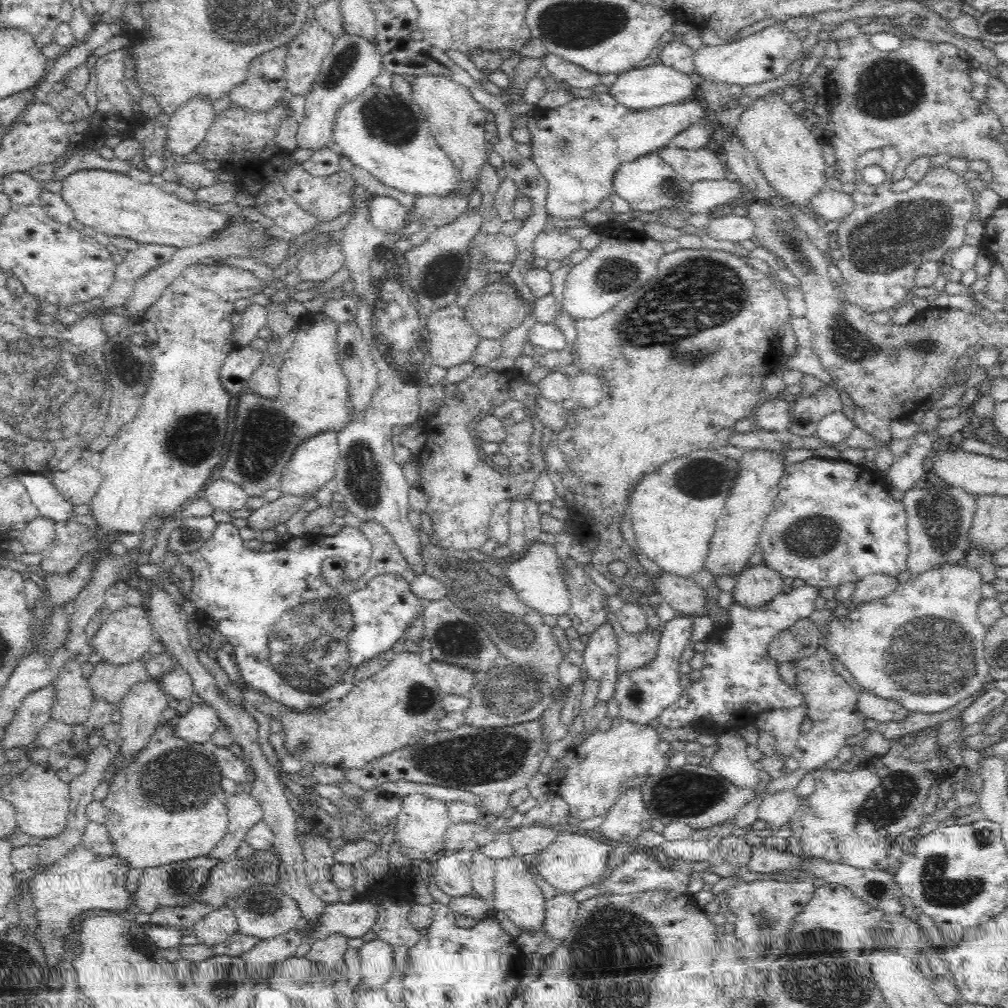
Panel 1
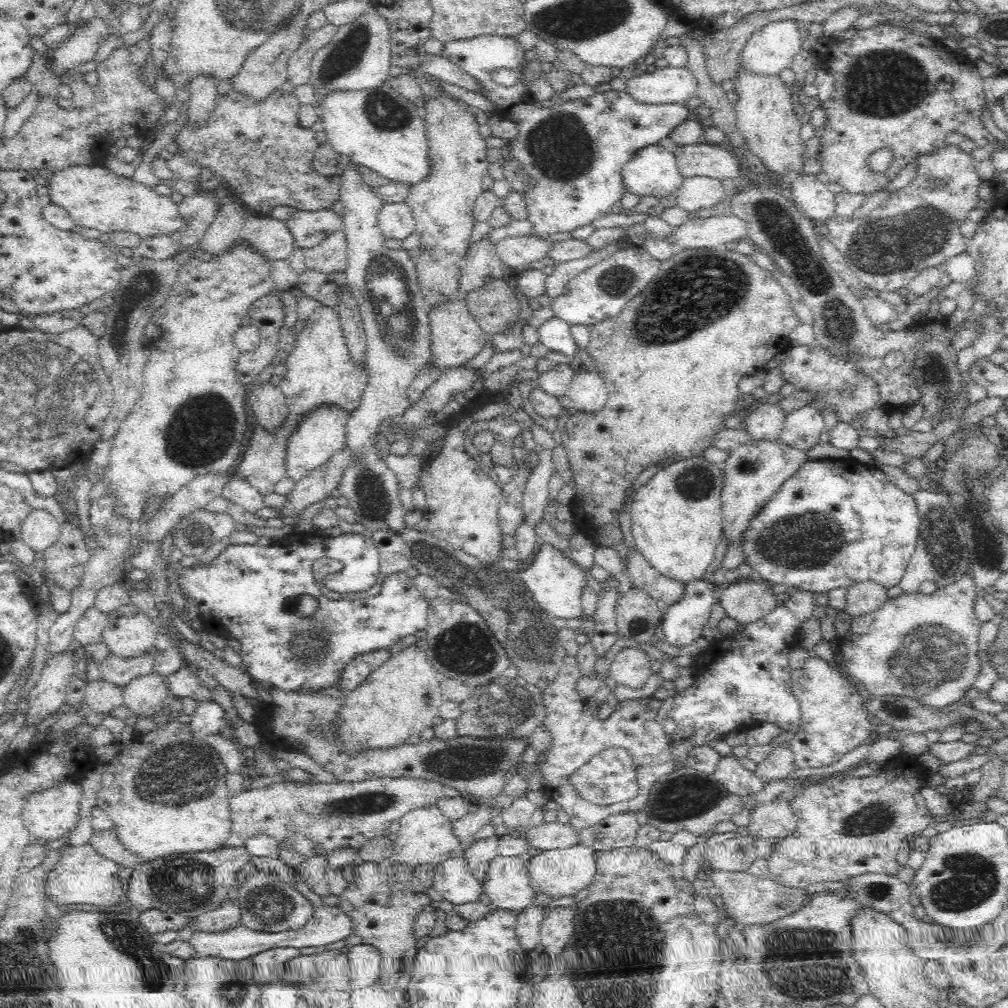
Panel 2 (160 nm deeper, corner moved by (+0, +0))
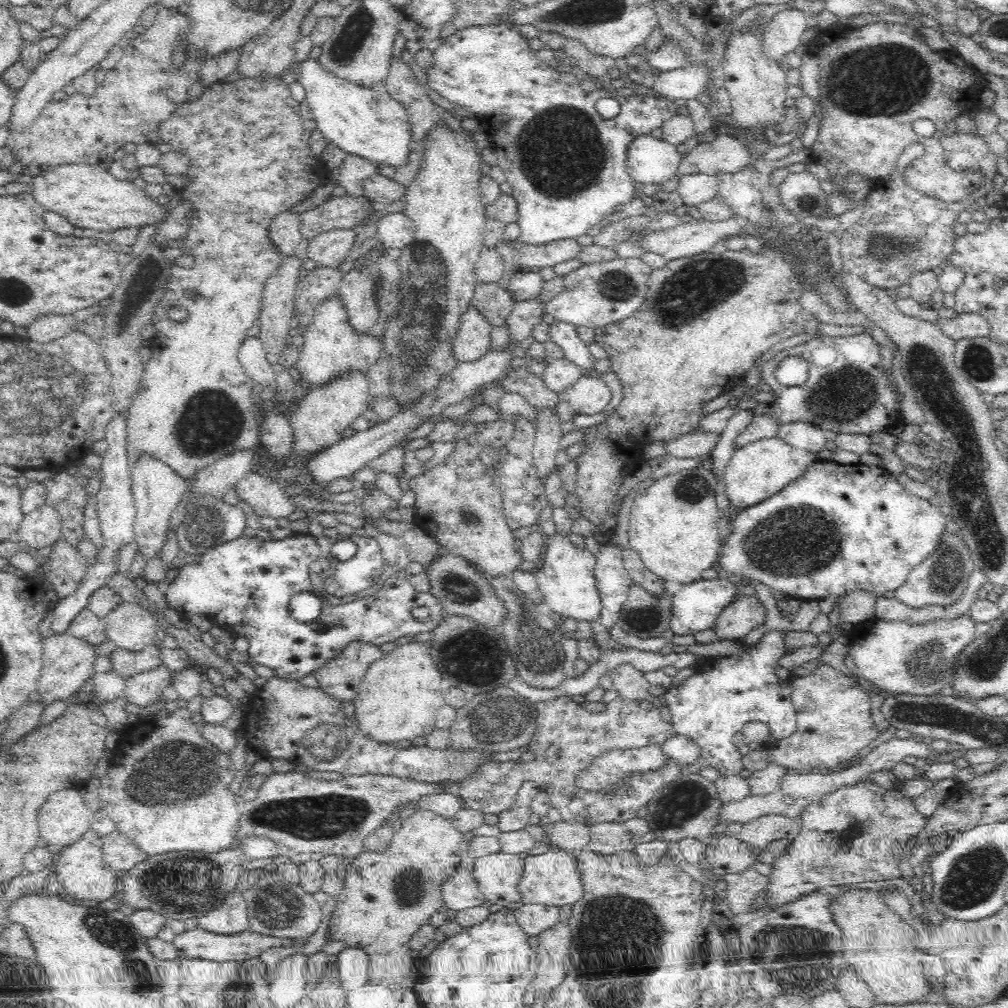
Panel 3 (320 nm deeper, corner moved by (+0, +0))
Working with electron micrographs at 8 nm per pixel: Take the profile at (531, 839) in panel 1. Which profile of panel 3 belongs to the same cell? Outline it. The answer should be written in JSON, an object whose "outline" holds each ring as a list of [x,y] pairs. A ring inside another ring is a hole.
{"outline":[[[564,820],[544,826],[545,833],[550,836],[550,843],[562,851],[572,852],[586,849],[591,836],[591,825],[569,823]]]}

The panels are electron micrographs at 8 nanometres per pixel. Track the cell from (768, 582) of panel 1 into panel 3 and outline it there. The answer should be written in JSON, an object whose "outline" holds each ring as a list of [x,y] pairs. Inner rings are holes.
{"outline":[[[740,595],[718,615],[712,626],[718,641],[739,642],[751,630],[764,624],[766,611],[754,595]]]}

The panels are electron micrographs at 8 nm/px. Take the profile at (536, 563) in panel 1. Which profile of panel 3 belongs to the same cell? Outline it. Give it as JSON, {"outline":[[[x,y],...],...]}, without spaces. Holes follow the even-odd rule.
{"outline":[[[562,528],[560,534],[550,534],[546,539],[545,546],[546,553],[544,554],[544,559],[539,563],[534,573],[538,586],[541,592],[543,592],[546,611],[552,611],[555,614],[559,614],[565,618],[573,618],[576,621],[588,621],[591,623],[598,620],[602,603],[595,579],[596,554],[590,552],[586,546],[582,550],[576,548],[572,544],[569,534],[566,534],[566,528]]]}

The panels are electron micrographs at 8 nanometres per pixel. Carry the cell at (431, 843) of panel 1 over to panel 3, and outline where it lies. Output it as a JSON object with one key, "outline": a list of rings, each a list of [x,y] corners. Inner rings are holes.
{"outline":[[[420,808],[403,821],[398,831],[390,833],[388,858],[372,858],[372,854],[363,851],[347,861],[344,887],[339,895],[333,897],[336,907],[330,912],[327,940],[343,942],[345,948],[364,950],[370,961],[370,983],[413,988],[418,979],[419,965],[415,965],[410,957],[410,941],[415,932],[429,924],[430,918],[445,904],[442,886],[446,884],[446,880],[452,878],[458,864],[467,861],[469,842],[455,827],[452,819]]]}

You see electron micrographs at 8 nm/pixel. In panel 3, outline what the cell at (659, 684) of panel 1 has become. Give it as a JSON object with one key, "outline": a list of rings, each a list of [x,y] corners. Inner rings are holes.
{"outline":[[[720,576],[712,578],[712,580],[698,579],[682,586],[672,597],[672,616],[669,623],[673,634],[682,636],[712,628],[724,607],[727,607],[740,596],[737,587],[732,581]]]}

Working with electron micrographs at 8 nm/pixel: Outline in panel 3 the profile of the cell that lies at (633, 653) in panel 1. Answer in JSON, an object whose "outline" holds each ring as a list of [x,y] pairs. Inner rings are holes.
{"outline":[[[620,664],[620,666],[608,672],[608,675],[620,699],[645,701],[648,698],[649,682],[642,671],[636,670],[630,664]]]}

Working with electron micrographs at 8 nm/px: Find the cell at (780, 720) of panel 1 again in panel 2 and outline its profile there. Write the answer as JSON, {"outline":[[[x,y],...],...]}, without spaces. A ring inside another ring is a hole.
{"outline":[[[787,743],[781,746],[771,747],[770,752],[764,759],[764,762],[757,764],[756,773],[760,777],[760,781],[768,784],[770,781],[779,781],[790,776],[794,770],[794,759],[792,759],[792,751]]]}

